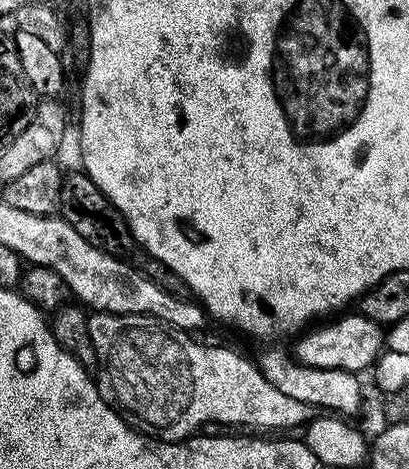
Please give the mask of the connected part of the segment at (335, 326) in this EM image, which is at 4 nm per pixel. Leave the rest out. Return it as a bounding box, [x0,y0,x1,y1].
[295,313,387,373]

